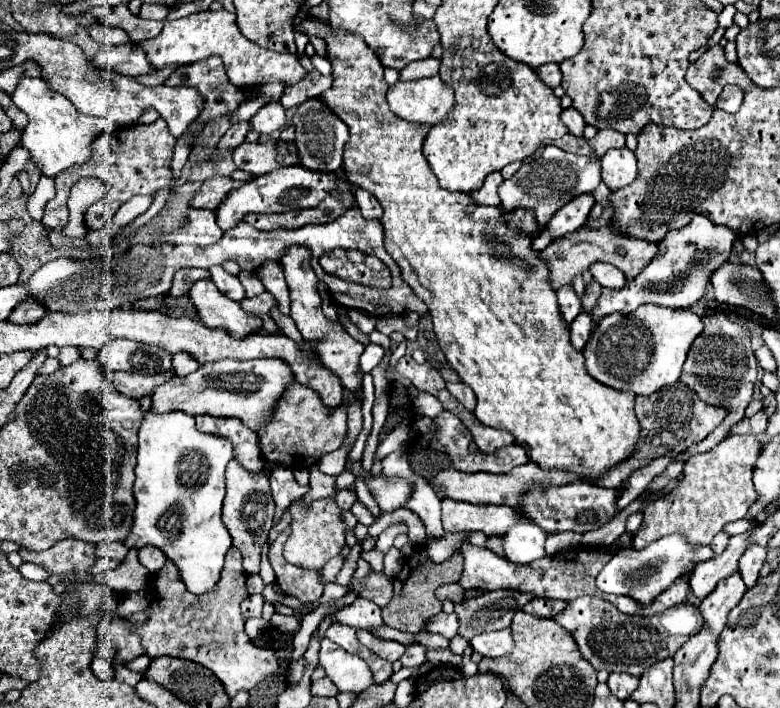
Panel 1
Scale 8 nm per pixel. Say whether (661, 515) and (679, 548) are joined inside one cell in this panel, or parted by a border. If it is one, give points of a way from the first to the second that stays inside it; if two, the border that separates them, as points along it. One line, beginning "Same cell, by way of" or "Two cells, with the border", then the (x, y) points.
Two cells, with the border (646, 545), (653, 543), (655, 540), (661, 539), (663, 536), (673, 535), (674, 533), (682, 534), (694, 546), (707, 545)

